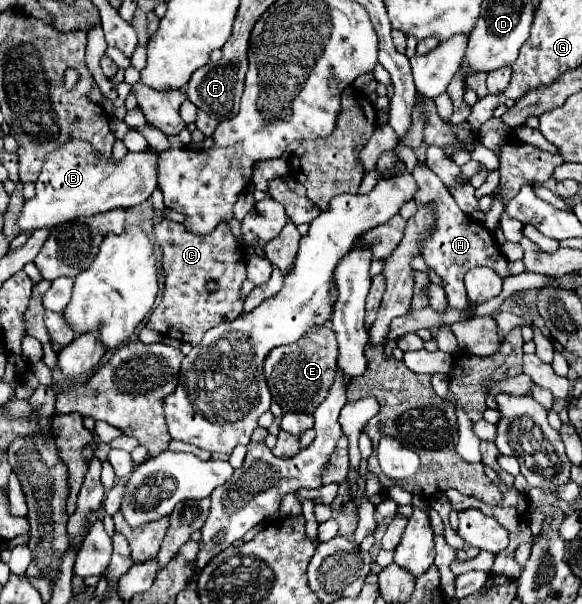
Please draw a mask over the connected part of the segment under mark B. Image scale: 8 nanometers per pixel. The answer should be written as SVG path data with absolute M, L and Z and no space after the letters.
M69 139L57 151L47 155L43 173L37 181L37 195L25 201L19 215L19 229L41 229L55 227L79 217L89 217L95 213L105 213L117 207L129 209L151 197L157 185L157 159L159 153L147 147L141 153L127 153L123 159L113 159L99 155L87 141Z

